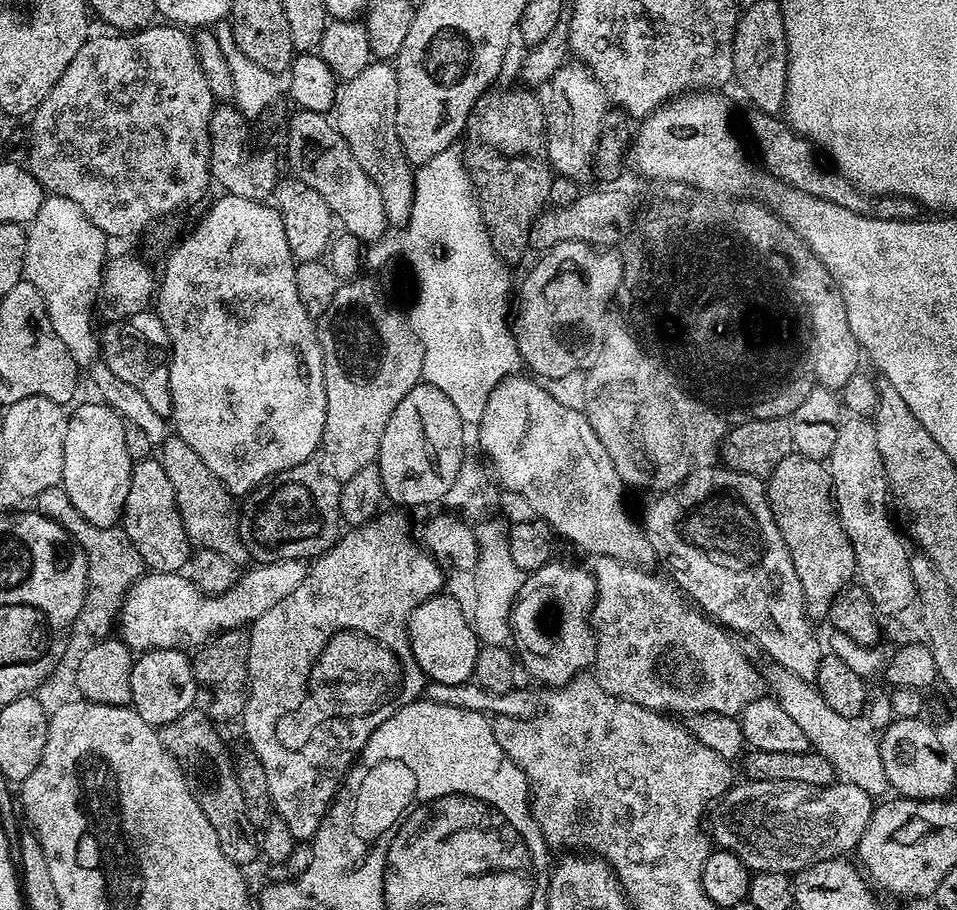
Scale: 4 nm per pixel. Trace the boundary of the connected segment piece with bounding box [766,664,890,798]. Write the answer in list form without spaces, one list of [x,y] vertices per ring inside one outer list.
[[[772,664],[766,672],[766,684],[771,695],[802,726],[809,745],[815,751],[821,752],[837,773],[847,783],[866,790],[866,794],[873,798],[884,798],[889,795],[890,789],[886,778],[886,766],[882,766],[882,754],[877,737],[871,736],[864,728],[855,724],[855,719],[849,718],[845,713],[838,710],[830,710],[830,706],[822,698],[820,689],[813,686],[809,681],[798,678],[798,674],[790,674],[782,666]]]

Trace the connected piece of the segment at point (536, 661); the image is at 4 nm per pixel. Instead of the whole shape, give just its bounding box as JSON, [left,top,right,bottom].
[512,562,596,689]

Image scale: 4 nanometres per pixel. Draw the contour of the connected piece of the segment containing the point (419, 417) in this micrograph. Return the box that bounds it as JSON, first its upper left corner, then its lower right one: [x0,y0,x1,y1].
[376,382,466,509]

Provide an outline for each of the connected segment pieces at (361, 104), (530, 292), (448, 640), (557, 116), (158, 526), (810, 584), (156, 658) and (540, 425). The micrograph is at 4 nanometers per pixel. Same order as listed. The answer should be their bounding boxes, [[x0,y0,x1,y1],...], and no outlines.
[[334,60,415,227],[510,240,623,381],[408,594,482,683],[537,60,606,180],[122,458,194,572],[766,451,856,622],[130,648,198,730],[478,374,653,566]]

